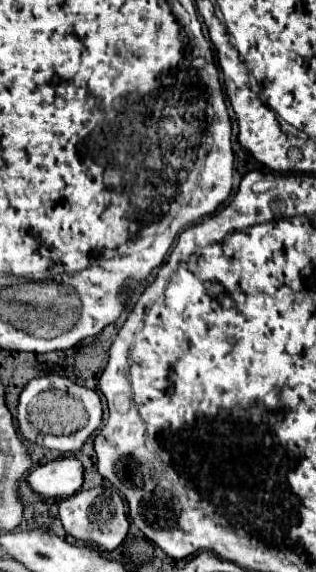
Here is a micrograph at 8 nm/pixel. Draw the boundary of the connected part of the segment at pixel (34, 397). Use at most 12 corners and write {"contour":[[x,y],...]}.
{"contour":[[61,375],[31,379],[21,435],[77,453],[103,421],[95,391]]}

